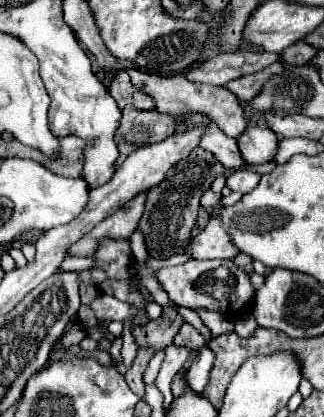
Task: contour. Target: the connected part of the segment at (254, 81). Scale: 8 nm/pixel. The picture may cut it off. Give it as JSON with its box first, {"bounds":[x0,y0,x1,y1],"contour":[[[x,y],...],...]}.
{"bounds":[224,62,282,102],"contour":[[[276,62],[256,74],[248,74],[248,76],[242,76],[242,78],[236,78],[236,80],[230,80],[228,84],[224,84],[226,90],[230,90],[238,100],[244,100],[248,102],[252,96],[256,96],[262,88],[262,84],[272,76],[272,74],[280,74],[282,72],[282,64]]]}

